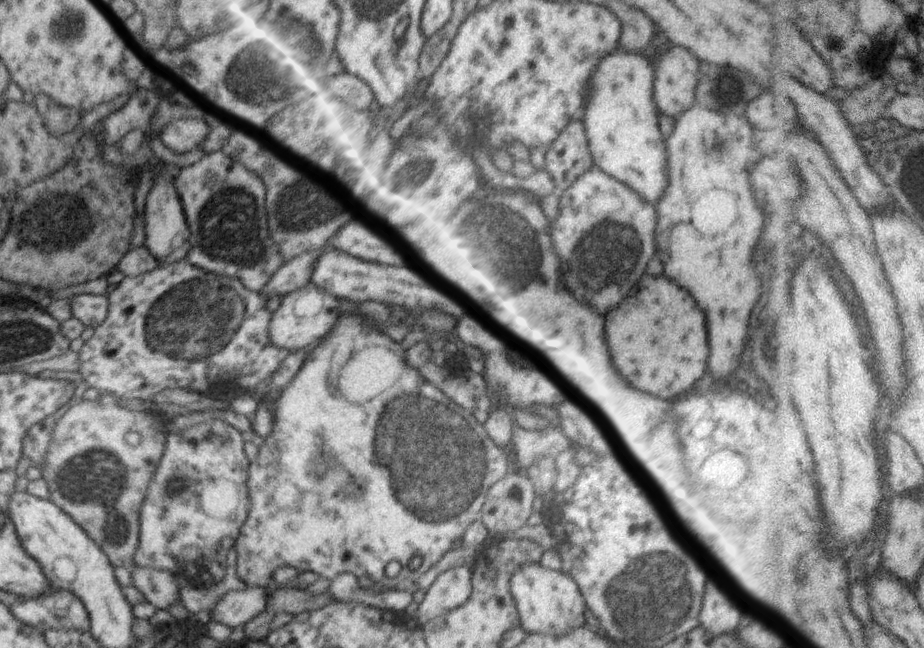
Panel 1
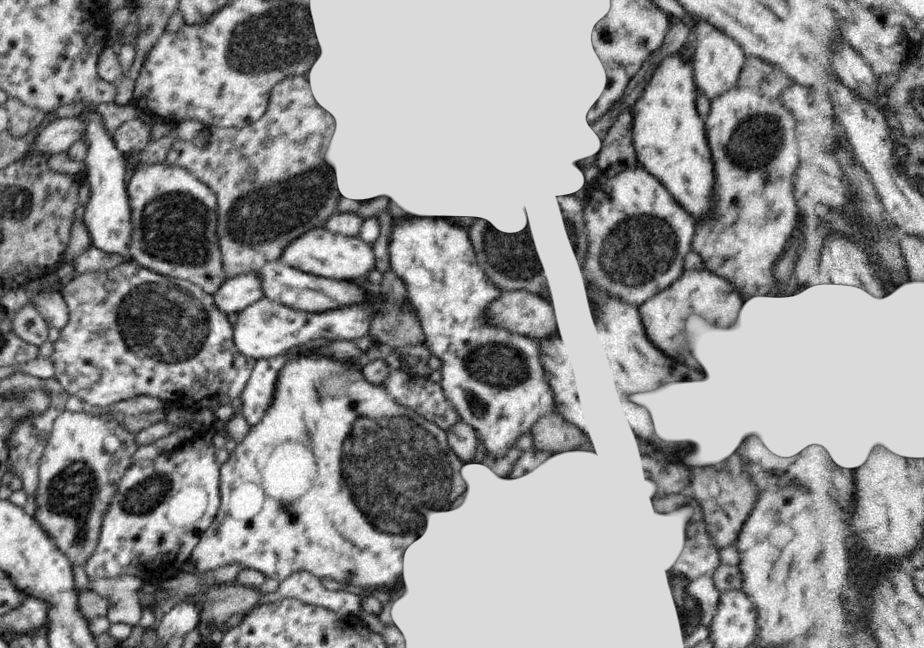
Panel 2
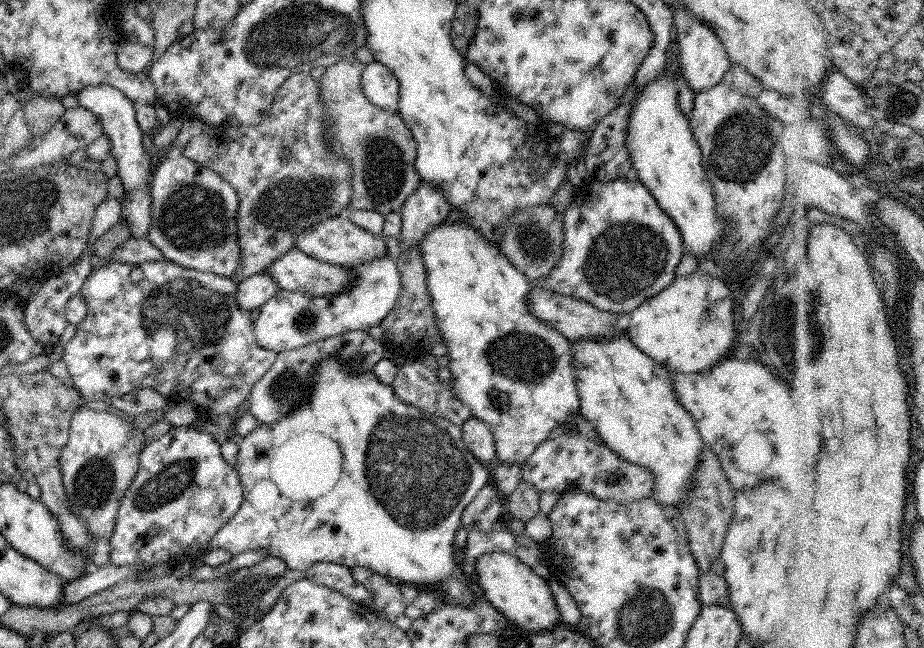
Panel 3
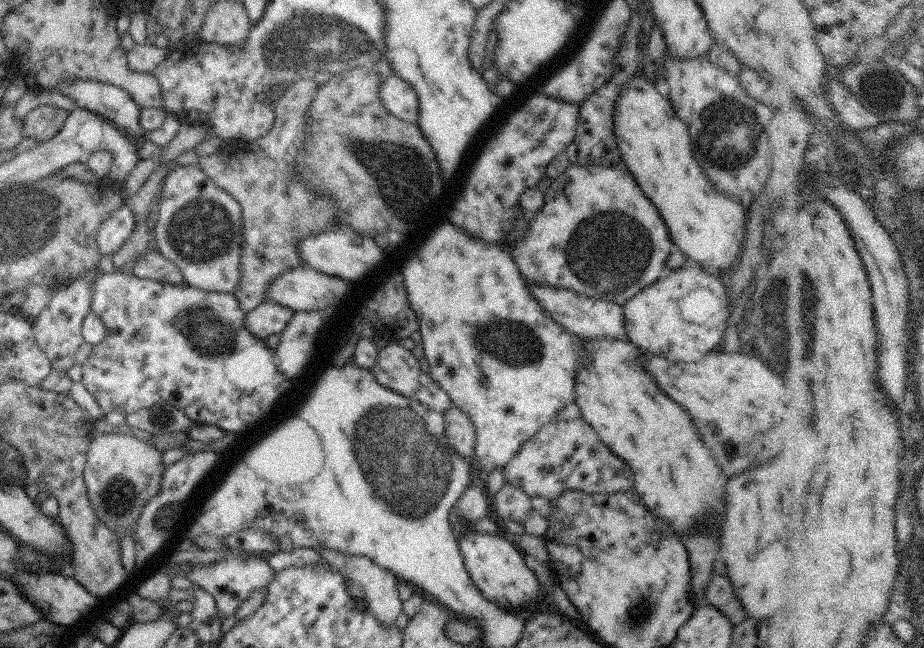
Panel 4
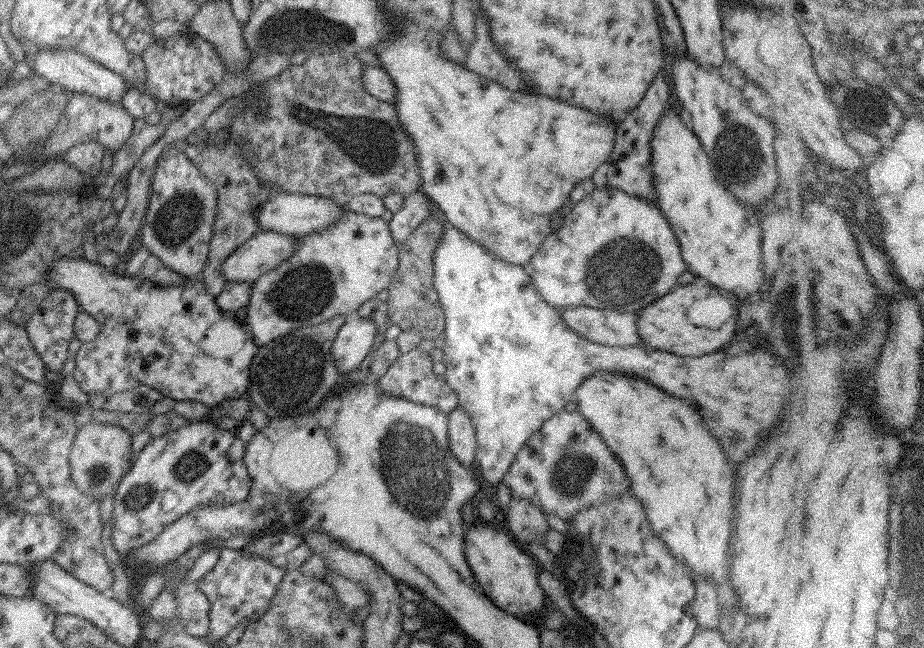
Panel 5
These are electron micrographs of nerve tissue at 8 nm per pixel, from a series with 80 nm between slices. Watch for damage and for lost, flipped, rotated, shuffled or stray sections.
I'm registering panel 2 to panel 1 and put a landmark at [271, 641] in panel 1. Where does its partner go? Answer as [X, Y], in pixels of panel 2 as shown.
[221, 642]

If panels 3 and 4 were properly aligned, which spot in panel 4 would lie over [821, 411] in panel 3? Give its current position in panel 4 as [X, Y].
[817, 408]

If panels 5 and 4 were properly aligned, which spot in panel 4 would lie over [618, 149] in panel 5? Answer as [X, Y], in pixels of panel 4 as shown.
[594, 130]

